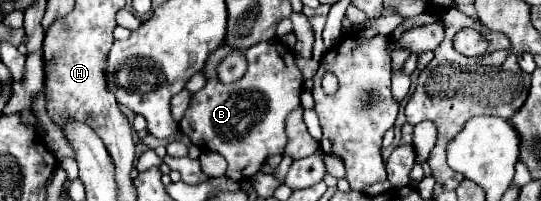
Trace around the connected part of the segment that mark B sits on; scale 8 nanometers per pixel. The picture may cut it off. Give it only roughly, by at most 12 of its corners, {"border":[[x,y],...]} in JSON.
{"border":[[277,40],[217,76],[219,48],[183,116],[189,140],[241,182],[283,154],[303,76]]}

